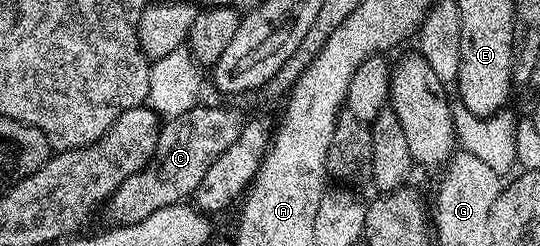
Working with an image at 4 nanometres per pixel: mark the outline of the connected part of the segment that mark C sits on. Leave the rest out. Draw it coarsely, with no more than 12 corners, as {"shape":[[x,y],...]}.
{"shape":[[189,109],[159,128],[155,158],[107,200],[128,227],[190,200],[244,116]]}

